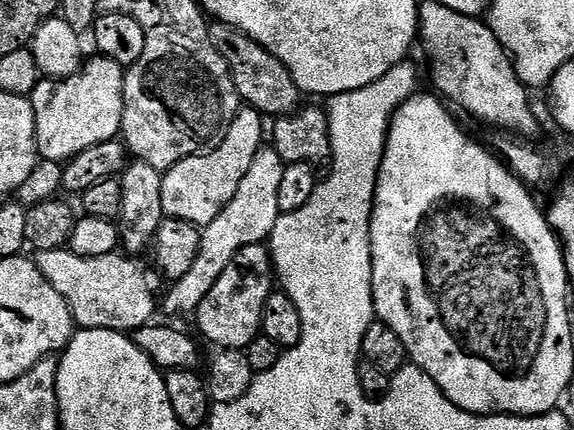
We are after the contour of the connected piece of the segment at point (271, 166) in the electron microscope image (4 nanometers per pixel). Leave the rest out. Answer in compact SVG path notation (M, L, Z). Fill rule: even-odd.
M271 145L261 147L258 157L242 177L242 185L238 185L238 193L234 193L234 201L222 209L222 213L210 225L203 228L200 236L200 253L186 277L175 280L168 291L168 296L162 299L162 311L168 315L191 316L206 301L206 293L214 289L218 277L222 277L222 269L234 261L234 257L242 249L255 243L264 243L281 217L278 209L278 189L282 186L282 173L285 164L276 148Z

